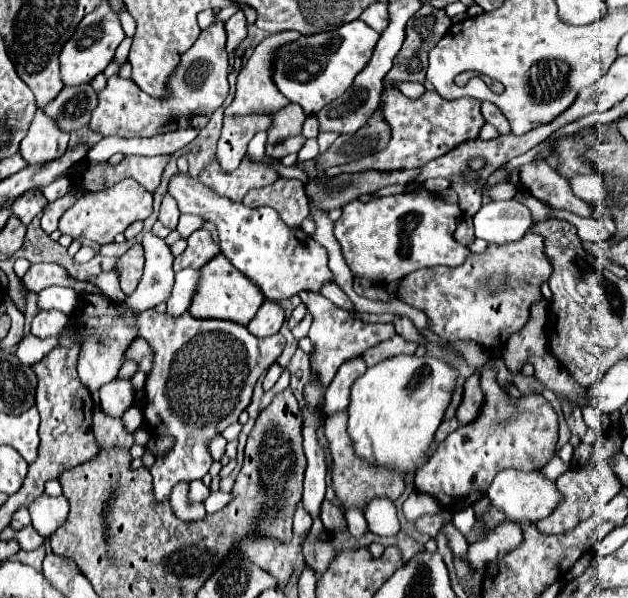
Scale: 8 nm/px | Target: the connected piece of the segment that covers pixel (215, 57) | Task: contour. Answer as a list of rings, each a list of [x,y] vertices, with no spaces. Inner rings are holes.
[[[215,23],[199,35],[199,41],[195,41],[195,45],[181,57],[173,75],[169,75],[165,99],[147,95],[131,79],[119,75],[109,77],[107,87],[99,93],[99,105],[93,111],[89,129],[103,137],[119,135],[125,139],[153,137],[177,129],[203,129],[229,93],[227,75],[229,55],[225,51],[225,29],[223,23]]]

